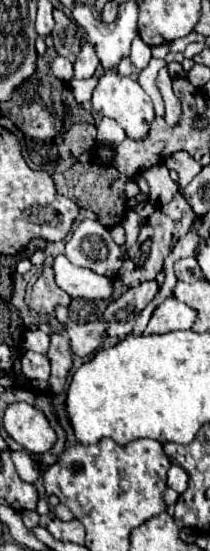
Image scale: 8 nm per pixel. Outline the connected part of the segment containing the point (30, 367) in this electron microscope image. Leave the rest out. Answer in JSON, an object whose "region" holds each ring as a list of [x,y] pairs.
{"region":[[[26,352],[20,364],[22,364],[22,374],[28,380],[48,380],[50,378],[50,360],[44,354]]]}

